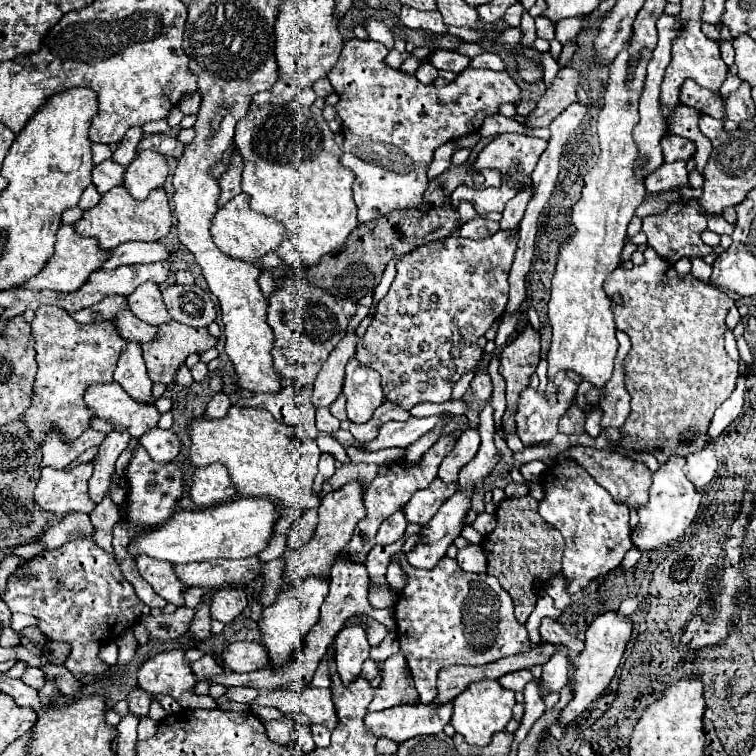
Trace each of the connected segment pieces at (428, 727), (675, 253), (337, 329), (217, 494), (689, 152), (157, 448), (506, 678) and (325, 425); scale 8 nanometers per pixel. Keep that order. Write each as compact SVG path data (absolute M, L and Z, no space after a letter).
M433 703L433 705L397 705L365 717L367 729L377 737L387 737L395 743L419 735L435 735L451 719L451 703Z
M677 205L667 211L665 215L655 215L655 217L645 217L643 219L643 233L648 238L648 243L652 246L657 253L674 265L682 257L700 257L711 255L713 247L710 247L701 241L701 233L707 229L707 219L705 215L697 213L699 209L695 209L697 205L691 205L681 209L677 209Z
M283 279L283 285L267 299L267 323L273 329L273 361L275 371L283 379L293 379L297 385L307 387L315 381L319 367L325 363L335 345L345 337L347 323L355 315L355 303L351 299L335 299L323 289L305 285L297 279Z
M211 463L195 471L189 497L197 507L211 507L231 499L233 495L235 485L231 483L227 467L223 467L221 463Z
M669 135L661 141L661 147L663 147L663 155L665 155L665 161L671 163L671 161L689 161L693 155L695 155L695 143L691 139L683 139L683 137L677 137L677 135Z
M151 429L141 437L141 445L147 449L153 461L173 461L181 451L181 441L173 431L165 429Z
M525 669L509 673L509 675L503 675L503 679L499 679L501 687L511 689L511 691L523 691L529 681L531 681L531 671L525 671Z
M319 407L317 409L317 429L331 435L335 431L339 431L339 419L335 419L329 413L329 407Z

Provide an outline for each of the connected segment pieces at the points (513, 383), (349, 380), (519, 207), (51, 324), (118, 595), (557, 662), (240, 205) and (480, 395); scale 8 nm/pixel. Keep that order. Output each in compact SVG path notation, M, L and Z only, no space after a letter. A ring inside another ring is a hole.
M531 325L525 327L525 331L503 347L499 353L499 373L505 379L507 385L507 411L503 415L503 431L505 435L515 433L515 409L521 391L529 385L529 377L535 373L539 365L539 331Z
M351 359L345 367L343 393L347 397L347 415L353 423L367 423L375 407L385 401L379 373L367 367L359 367L357 359Z
M523 191L521 195L515 195L507 203L507 207L503 211L503 219L501 219L501 229L509 229L511 231L511 229L517 229L519 227L529 199L531 199L531 191Z
M43 305L35 311L31 333L35 337L35 361L39 371L33 383L31 407L21 415L21 421L29 437L39 445L43 445L49 431L59 431L61 439L71 443L89 429L95 417L87 415L87 405L83 401L87 387L113 383L113 371L127 339L119 335L115 321L81 325L65 309L53 305Z
M91 537L75 539L55 551L43 551L41 555L27 559L9 575L1 599L11 613L37 617L37 627L47 641L69 643L71 653L65 659L65 667L75 679L81 679L87 673L105 673L109 665L97 657L101 643L113 641L127 631L143 611L143 603L135 595L131 583L121 575L115 557L101 549ZM59 629L65 633L59 633Z
M559 645L559 651L543 665L543 675L541 675L541 683L543 683L543 695L551 693L551 691L559 691L567 681L569 681L569 649Z
M245 193L237 195L223 209L219 209L215 213L213 225L211 225L213 241L219 247L219 251L233 257L233 259L241 259L247 263L259 263L259 259L263 255L275 251L275 245L281 243L283 231L285 231L285 227L279 221L253 211L249 207L249 197Z
M487 367L475 371L475 377L471 381L471 389L473 389L473 397L481 403L489 401L491 399L491 393L493 393L493 383L491 383L491 375L487 371Z

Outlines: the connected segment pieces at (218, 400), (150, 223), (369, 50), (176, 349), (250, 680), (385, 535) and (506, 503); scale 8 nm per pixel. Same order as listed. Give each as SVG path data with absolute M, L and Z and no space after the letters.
M217 393L209 405L207 405L207 415L211 415L213 419L223 419L227 415L227 409L231 407L231 401L229 401L229 395L227 393Z
M123 185L113 187L109 193L101 197L101 203L89 211L83 213L83 219L75 223L75 229L83 237L95 237L99 245L107 251L115 249L121 243L127 241L159 241L165 235L169 235L173 227L173 215L169 207L169 199L165 195L165 189L155 189L145 201L133 199Z
M351 39L345 43L339 61L329 71L329 81L333 89L341 95L337 107L337 115L343 119L343 165L355 173L353 183L353 199L357 203L357 219L371 221L383 217L391 211L413 209L421 203L421 195L427 189L427 169L433 161L433 153L447 141L455 141L463 135L479 131L483 119L495 115L501 103L517 103L521 97L519 87L515 81L503 71L487 71L487 69L473 69L467 67L459 73L459 77L445 87L437 85L423 85L417 77L407 75L403 71L391 69L385 65L385 55L389 49L377 41L361 41Z
M177 321L163 323L159 327L159 339L149 345L141 345L149 379L153 383L159 381L171 385L177 369L189 353L203 353L205 349L215 347L215 343L217 341L207 329L187 327Z
M341 557L333 567L331 567L331 587L329 587L329 595L325 599L325 603L321 605L321 615L319 621L311 627L311 631L305 635L297 655L293 657L293 663L289 663L289 667L265 667L261 671L253 671L253 673L231 673L225 671L225 675L217 675L211 679L211 683L221 683L225 687L233 687L233 685L241 685L241 687L255 687L255 689L269 689L269 691L277 691L277 689L307 689L315 669L319 665L319 661L325 657L327 647L333 645L335 635L345 627L345 623L353 617L353 613L367 613L371 617L375 617L379 623L383 623L389 631L395 631L395 611L393 609L373 609L367 593L369 593L369 575L367 575L367 567L361 563L351 563L347 561L347 557Z
M401 511L393 513L387 521L381 523L381 527L377 531L377 543L379 545L391 545L391 543L395 543L397 539L403 537L405 527L407 527L407 521L405 521L403 513Z
M531 495L503 499L495 509L495 529L481 541L481 549L487 557L487 573L495 575L501 587L511 595L515 617L523 625L535 609L539 597L537 585L545 585L551 575L561 573L561 557L565 549L561 533L541 519L537 505L537 499L533 499Z

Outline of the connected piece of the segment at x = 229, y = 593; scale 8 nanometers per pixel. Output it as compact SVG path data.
M219 589L211 597L211 619L231 623L247 607L247 595L241 589Z

